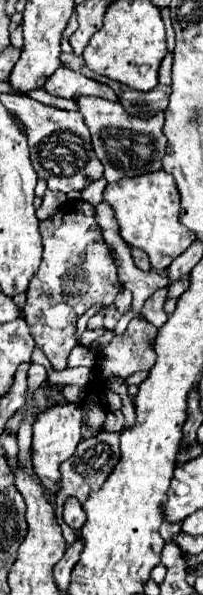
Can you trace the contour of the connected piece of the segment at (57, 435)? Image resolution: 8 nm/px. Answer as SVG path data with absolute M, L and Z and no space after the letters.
M77 404L67 406L53 406L39 414L37 422L33 424L33 468L35 474L41 478L41 484L57 494L59 488L59 464L65 462L81 442L81 410Z

